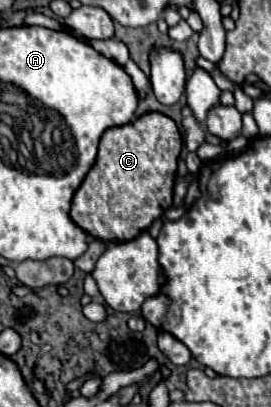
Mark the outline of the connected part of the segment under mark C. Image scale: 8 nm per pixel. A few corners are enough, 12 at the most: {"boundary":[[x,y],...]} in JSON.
{"boundary":[[106,130],[72,220],[124,242],[172,206],[182,134]]}

